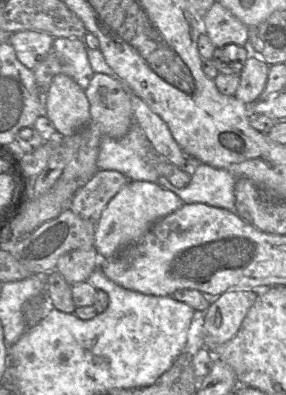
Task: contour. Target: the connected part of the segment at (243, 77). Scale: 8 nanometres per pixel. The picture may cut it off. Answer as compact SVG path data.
M250 55L240 74L240 84L234 96L246 105L255 103L266 87L269 70L270 65L263 59Z

